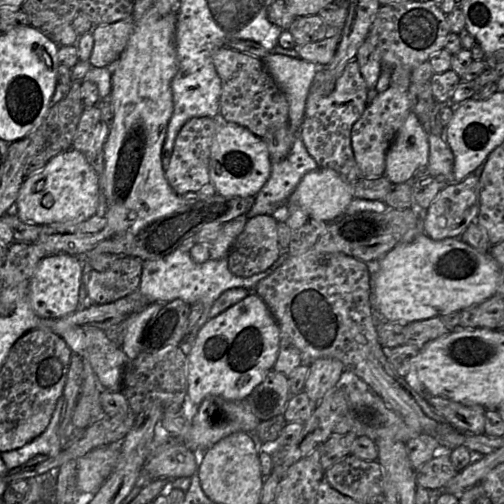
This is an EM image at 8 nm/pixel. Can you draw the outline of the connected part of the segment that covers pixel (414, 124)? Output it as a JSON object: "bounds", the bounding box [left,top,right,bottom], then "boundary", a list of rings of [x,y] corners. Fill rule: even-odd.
{"bounds":[385,112,428,184],"boundary":[[[411,112],[386,155],[385,177],[393,184],[407,183],[416,171],[428,165],[428,134]]]}

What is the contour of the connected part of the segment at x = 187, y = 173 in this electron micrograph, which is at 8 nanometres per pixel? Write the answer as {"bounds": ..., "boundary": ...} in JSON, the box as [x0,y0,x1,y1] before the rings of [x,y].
{"bounds":[165,117,221,196],"boundary":[[[197,117],[187,121],[179,131],[168,169],[165,171],[165,177],[170,187],[178,196],[188,192],[196,193],[204,185],[210,183],[210,149],[220,124],[221,118]]]}

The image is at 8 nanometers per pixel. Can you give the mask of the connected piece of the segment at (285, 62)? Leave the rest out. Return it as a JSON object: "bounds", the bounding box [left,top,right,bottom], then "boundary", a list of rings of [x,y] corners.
{"bounds":[263,52,319,132],"boundary":[[[269,52],[263,62],[286,95],[289,104],[289,127],[299,132],[303,122],[306,100],[319,67],[298,58]]]}

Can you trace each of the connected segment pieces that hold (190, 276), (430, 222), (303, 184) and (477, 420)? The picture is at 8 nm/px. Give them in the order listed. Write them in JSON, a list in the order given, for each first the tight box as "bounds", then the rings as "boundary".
[{"bounds":[138,250,288,319],"boundary":[[[175,250],[173,253],[162,259],[145,261],[142,263],[141,282],[138,292],[142,296],[144,296],[149,302],[169,303],[175,299],[180,299],[189,305],[193,305],[194,303],[200,303],[203,306],[202,314],[207,314],[207,319],[209,319],[209,312],[213,303],[224,291],[231,288],[244,288],[250,292],[253,292],[256,284],[260,280],[267,277],[269,274],[271,274],[277,267],[279,267],[285,261],[287,257],[288,255],[281,255],[267,271],[248,278],[242,278],[237,277],[230,272],[227,264],[227,257],[219,260],[208,259],[202,264],[198,264],[192,260],[189,253],[183,252],[181,250]]]},{"bounds":[423,174,480,240],"boundary":[[[475,174],[460,183],[448,183],[425,212],[423,233],[433,240],[461,237],[477,219],[480,189],[479,176]]]},{"bounds":[272,168,353,223],"boundary":[[[318,168],[303,176],[286,205],[272,217],[286,222],[289,208],[298,205],[314,219],[329,223],[343,215],[353,199],[353,185],[332,169]]]},{"bounds":[422,393,486,434],"boundary":[[[422,393],[429,405],[456,429],[484,434],[486,408],[479,404],[465,404],[444,397],[433,397]]]}]

